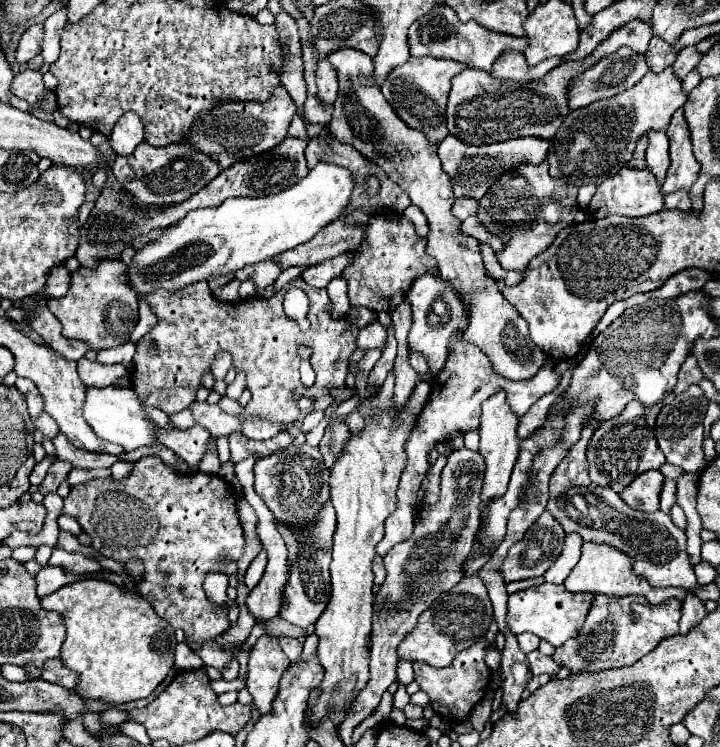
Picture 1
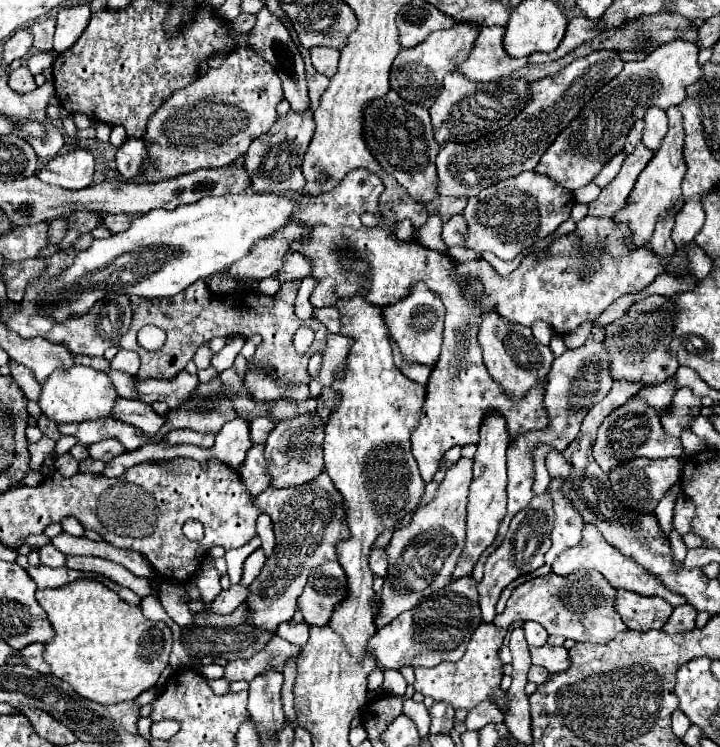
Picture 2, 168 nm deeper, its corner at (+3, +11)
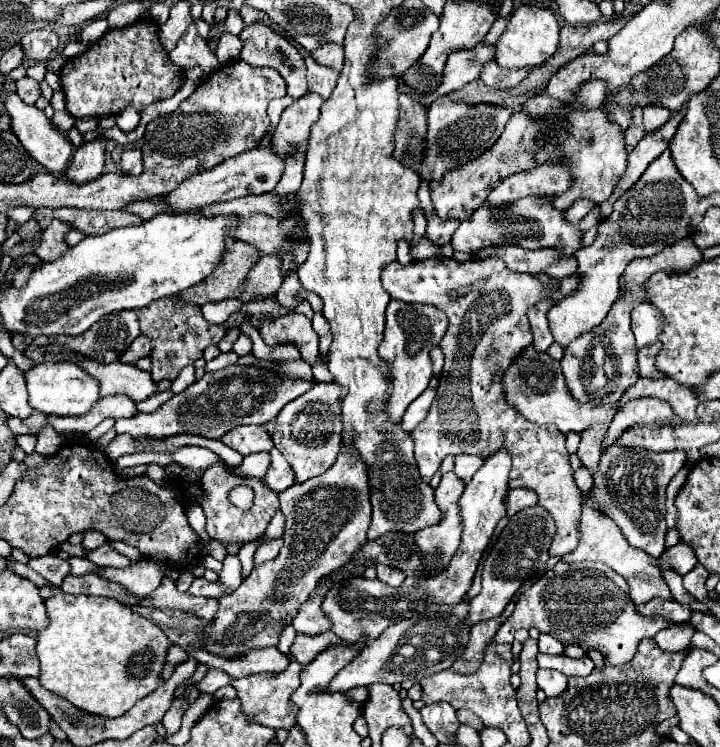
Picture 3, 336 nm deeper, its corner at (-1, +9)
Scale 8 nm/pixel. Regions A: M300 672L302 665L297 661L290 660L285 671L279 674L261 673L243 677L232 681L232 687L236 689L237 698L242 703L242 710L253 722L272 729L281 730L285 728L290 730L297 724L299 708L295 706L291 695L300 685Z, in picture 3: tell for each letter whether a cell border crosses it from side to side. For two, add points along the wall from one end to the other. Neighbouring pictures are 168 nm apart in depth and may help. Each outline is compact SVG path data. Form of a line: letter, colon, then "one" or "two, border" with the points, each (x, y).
A: one

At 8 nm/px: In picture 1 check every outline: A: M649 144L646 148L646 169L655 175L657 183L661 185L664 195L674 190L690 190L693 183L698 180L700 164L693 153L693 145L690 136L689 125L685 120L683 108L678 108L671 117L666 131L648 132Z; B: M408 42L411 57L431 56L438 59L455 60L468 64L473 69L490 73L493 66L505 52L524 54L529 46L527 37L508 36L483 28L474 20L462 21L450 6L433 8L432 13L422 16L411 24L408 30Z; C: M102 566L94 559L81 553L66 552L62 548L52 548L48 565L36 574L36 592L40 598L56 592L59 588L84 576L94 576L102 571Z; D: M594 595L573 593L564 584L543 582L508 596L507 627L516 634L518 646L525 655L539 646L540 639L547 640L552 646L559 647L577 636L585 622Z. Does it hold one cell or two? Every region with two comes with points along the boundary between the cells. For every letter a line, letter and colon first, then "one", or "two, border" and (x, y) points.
A: two, border (666, 131), (669, 143), (669, 164), (661, 185)
B: one
C: two, border (48, 565), (60, 565), (74, 572), (79, 577)
D: two, border (516, 635), (521, 632), (531, 631), (539, 639)

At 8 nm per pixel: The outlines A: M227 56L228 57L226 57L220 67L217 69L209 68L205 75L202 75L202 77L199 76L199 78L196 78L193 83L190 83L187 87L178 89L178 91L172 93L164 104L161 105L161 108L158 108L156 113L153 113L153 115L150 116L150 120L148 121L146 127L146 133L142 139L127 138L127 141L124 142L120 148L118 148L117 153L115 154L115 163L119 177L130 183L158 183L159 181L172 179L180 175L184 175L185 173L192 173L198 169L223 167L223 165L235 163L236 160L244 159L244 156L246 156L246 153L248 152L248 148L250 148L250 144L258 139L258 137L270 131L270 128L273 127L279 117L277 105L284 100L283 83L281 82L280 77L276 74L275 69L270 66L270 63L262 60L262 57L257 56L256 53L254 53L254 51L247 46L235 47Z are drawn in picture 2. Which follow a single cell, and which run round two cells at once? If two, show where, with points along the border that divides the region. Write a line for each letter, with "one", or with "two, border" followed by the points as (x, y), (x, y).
A: two, border (143, 139), (146, 154), (140, 164), (140, 172), (128, 181)

